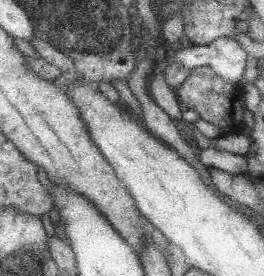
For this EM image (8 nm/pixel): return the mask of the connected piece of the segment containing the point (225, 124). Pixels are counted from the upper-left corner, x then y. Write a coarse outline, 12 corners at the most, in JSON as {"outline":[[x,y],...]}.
{"outline":[[209,66],[190,70],[171,93],[181,108],[241,134],[241,86]]}

